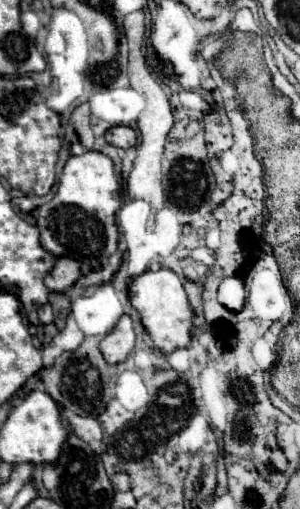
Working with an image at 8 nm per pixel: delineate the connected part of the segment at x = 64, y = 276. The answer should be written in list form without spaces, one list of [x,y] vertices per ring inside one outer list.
[[[56,257],[52,271],[46,275],[44,283],[50,291],[66,291],[80,277],[80,263],[72,257]]]

